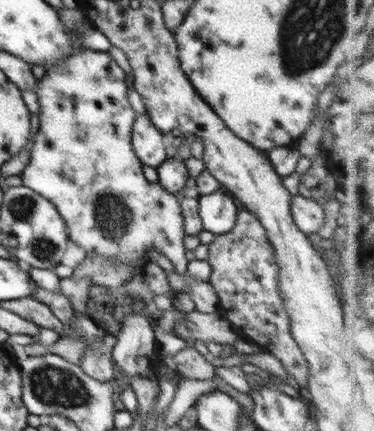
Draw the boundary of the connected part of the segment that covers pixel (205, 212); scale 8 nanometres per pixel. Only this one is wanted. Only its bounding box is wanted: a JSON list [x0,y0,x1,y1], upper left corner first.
[198,192,237,235]

